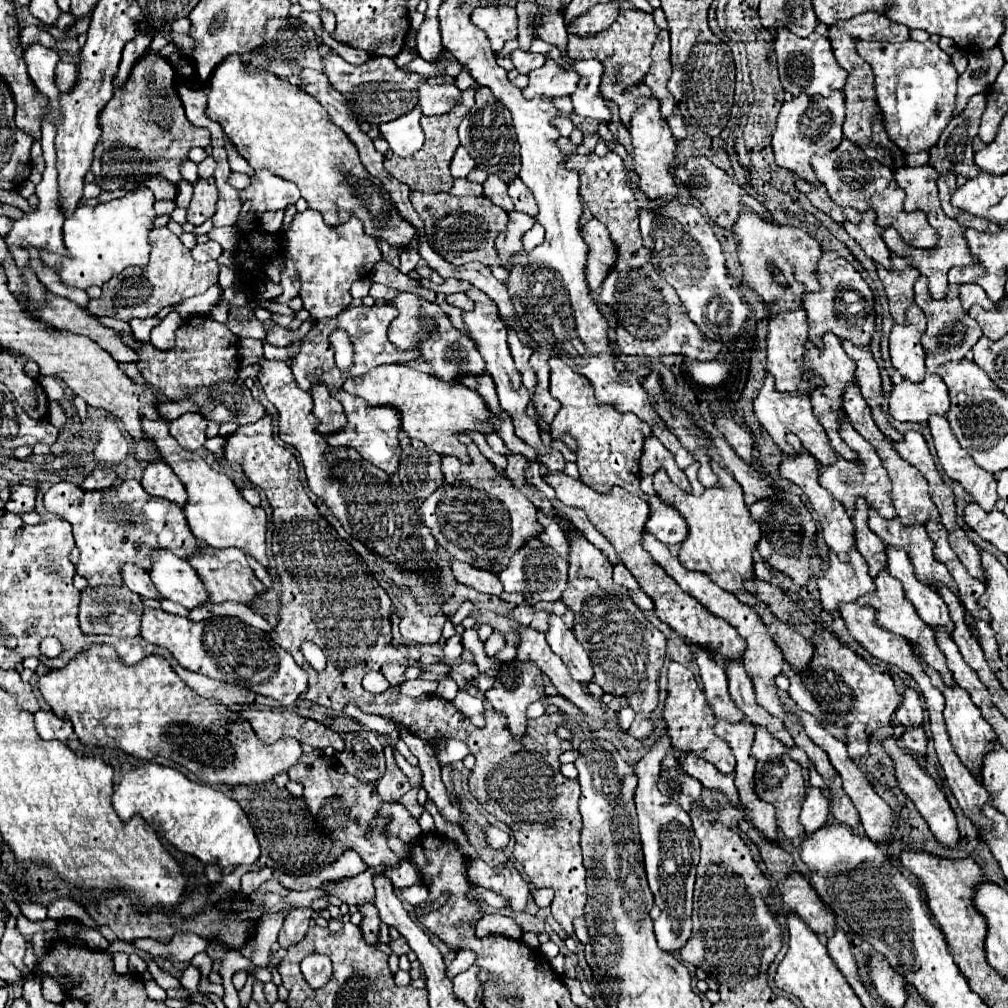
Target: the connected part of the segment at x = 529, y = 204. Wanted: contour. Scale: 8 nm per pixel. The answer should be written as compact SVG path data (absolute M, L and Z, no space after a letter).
M513 179L509 183L509 197L513 199L515 209L519 209L523 213L529 213L531 217L537 213L537 203L535 203L531 191L527 191L527 187L523 187L523 183L519 179Z

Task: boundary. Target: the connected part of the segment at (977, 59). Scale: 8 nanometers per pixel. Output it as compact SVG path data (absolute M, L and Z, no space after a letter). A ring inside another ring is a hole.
M995 45L987 51L969 55L969 65L967 71L959 75L957 83L959 83L959 91L957 91L957 109L955 115L965 107L967 99L975 93L987 93L989 87L995 83L999 71L1003 69L1005 59L1001 55L1001 49Z

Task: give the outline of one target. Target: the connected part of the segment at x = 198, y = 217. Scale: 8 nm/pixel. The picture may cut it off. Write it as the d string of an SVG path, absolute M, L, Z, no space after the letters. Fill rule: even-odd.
M197 179L193 183L193 199L187 207L187 221L193 225L201 225L207 217L215 213L215 203L217 203L217 187L215 179Z

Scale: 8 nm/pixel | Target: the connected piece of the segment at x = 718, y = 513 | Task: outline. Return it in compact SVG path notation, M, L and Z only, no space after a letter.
M711 459L711 467L715 471L715 475L719 477L717 485L715 487L709 487L705 489L705 493L701 497L693 497L691 493L683 491L681 487L677 487L665 473L665 469L659 469L655 473L655 479L653 479L653 487L655 487L655 493L659 499L667 501L671 507L675 507L681 517L687 521L687 537L685 541L681 543L681 549L679 549L679 561L687 567L687 569L693 569L693 571L701 571L701 573L707 573L721 589L729 591L729 593L741 593L745 587L743 587L743 579L745 577L753 577L753 555L751 551L755 549L757 541L761 539L761 529L759 529L759 523L751 519L749 515L749 509L743 501L743 491L741 491L741 485L733 479L733 475L715 459Z

